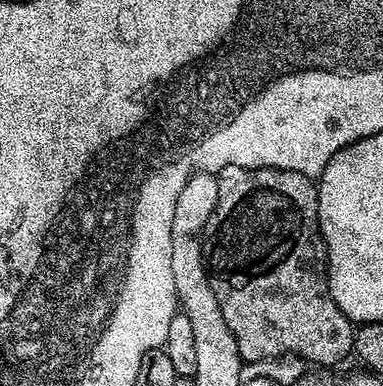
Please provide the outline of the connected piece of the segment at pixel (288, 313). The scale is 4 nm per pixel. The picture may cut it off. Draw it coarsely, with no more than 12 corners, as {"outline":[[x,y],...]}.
{"outline":[[216,172],[201,252],[247,363],[333,367],[317,185]]}

